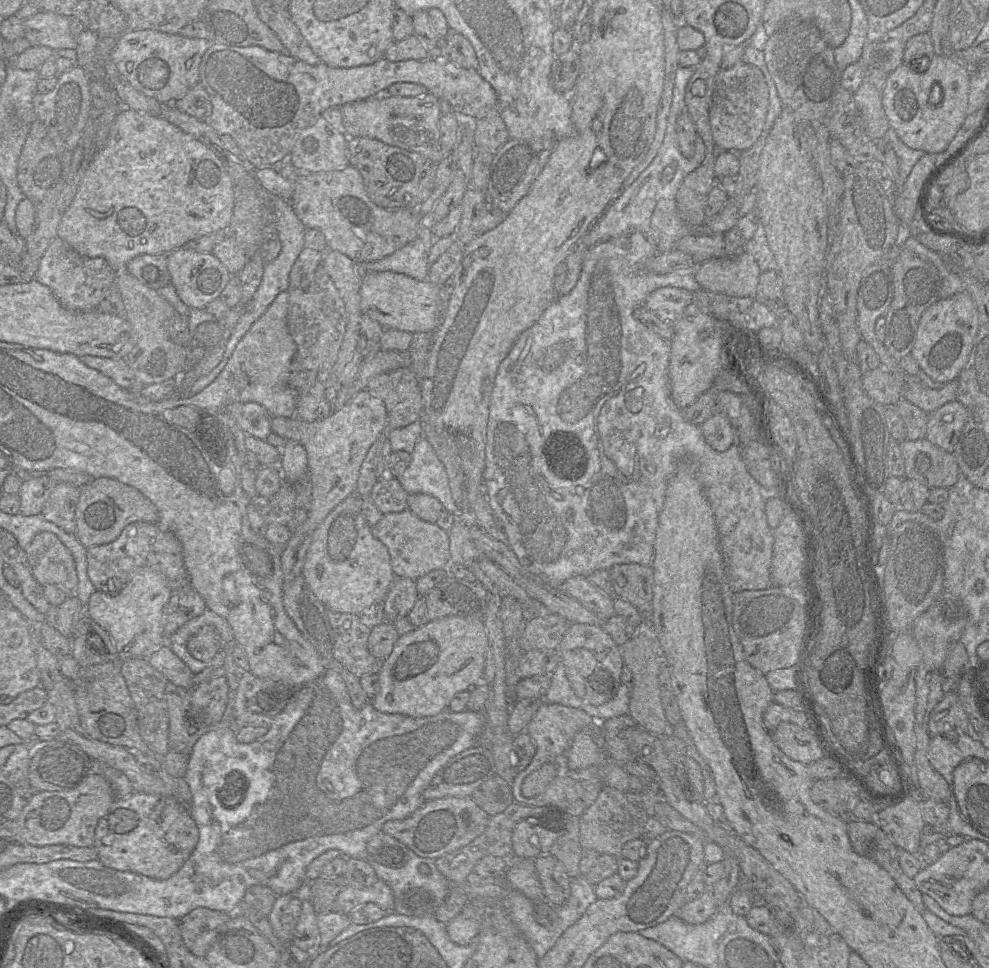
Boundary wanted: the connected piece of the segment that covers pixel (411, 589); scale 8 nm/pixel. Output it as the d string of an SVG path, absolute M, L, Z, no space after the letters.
M395 577L384 600L385 622L407 617L418 597L414 580Z

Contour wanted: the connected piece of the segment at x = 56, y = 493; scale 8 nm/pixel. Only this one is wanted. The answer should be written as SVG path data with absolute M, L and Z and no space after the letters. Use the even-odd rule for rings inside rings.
M60 482L52 490L41 513L48 521L67 533L75 534L75 514L79 496L79 487Z

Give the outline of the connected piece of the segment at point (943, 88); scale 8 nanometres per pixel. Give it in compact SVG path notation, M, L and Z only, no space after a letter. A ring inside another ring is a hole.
M956 53L949 56L935 54L931 59L925 60L925 67L920 69L921 65L925 63L923 60L925 59L920 59L921 63L919 63L919 60L915 63L917 69L914 67L914 63L907 64L903 62L893 72L889 73L881 90L882 105L889 126L896 131L908 147L935 155L947 149L966 118L971 69Z

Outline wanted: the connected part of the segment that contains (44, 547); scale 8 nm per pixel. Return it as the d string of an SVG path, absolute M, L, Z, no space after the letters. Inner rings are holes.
M51 532L35 535L25 549L29 567L41 584L54 584L67 597L77 596L78 577L70 550Z

